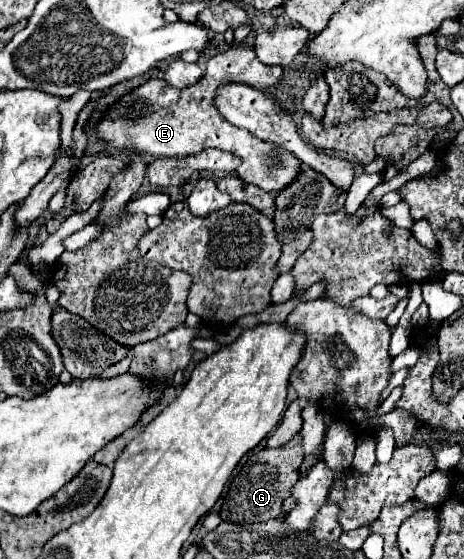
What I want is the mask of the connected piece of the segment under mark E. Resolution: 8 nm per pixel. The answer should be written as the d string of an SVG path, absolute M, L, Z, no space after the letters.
M245 44L233 46L225 52L211 56L205 74L197 80L197 84L185 90L173 88L165 80L149 80L143 86L135 88L105 114L105 118L97 126L97 132L119 150L125 148L127 152L141 152L155 158L181 158L196 155L207 148L233 152L241 158L241 164L235 168L235 174L245 184L253 184L257 188L263 188L265 192L277 194L299 176L303 168L301 160L297 160L293 152L281 148L279 144L263 142L251 132L229 124L225 118L221 118L217 106L213 104L213 98L217 88L223 84L237 82L263 90L277 86L281 76L283 70L279 66L261 64L253 48Z

